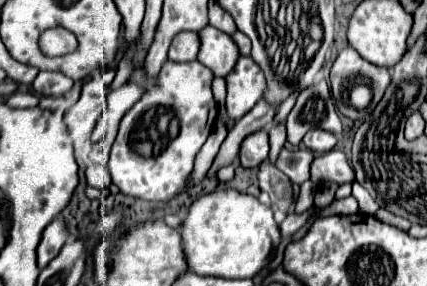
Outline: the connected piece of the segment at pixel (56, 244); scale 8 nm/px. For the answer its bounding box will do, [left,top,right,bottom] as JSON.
[37,214,67,268]

